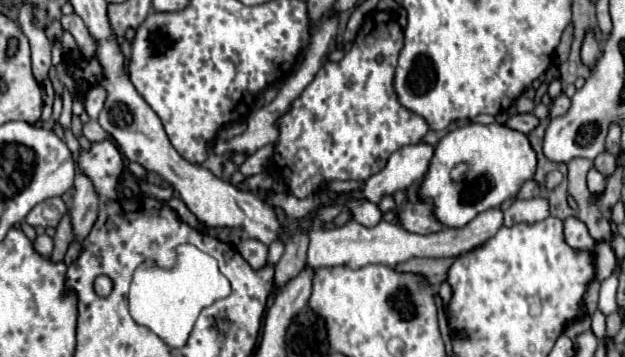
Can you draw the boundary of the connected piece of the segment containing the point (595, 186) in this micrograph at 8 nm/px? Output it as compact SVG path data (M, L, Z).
M592 169L592 171L588 173L588 189L590 189L592 193L600 195L600 193L604 191L604 185L606 185L604 177L602 177L602 175L600 175L596 169Z

